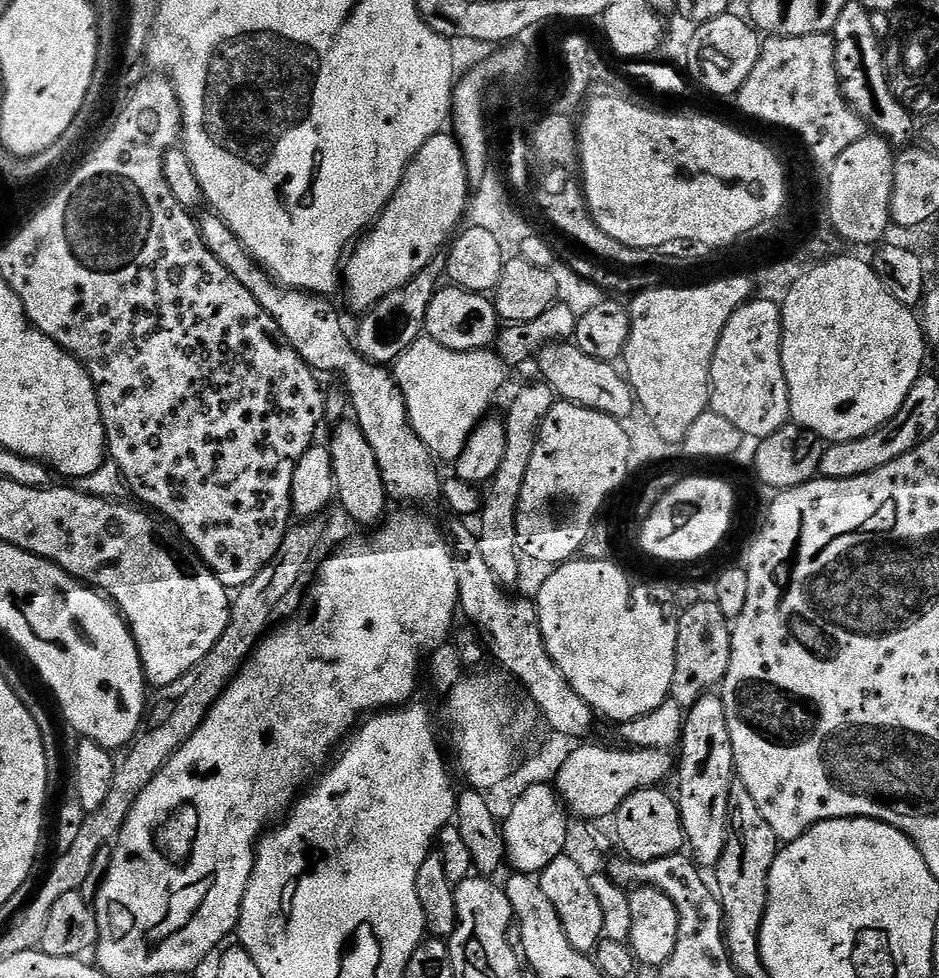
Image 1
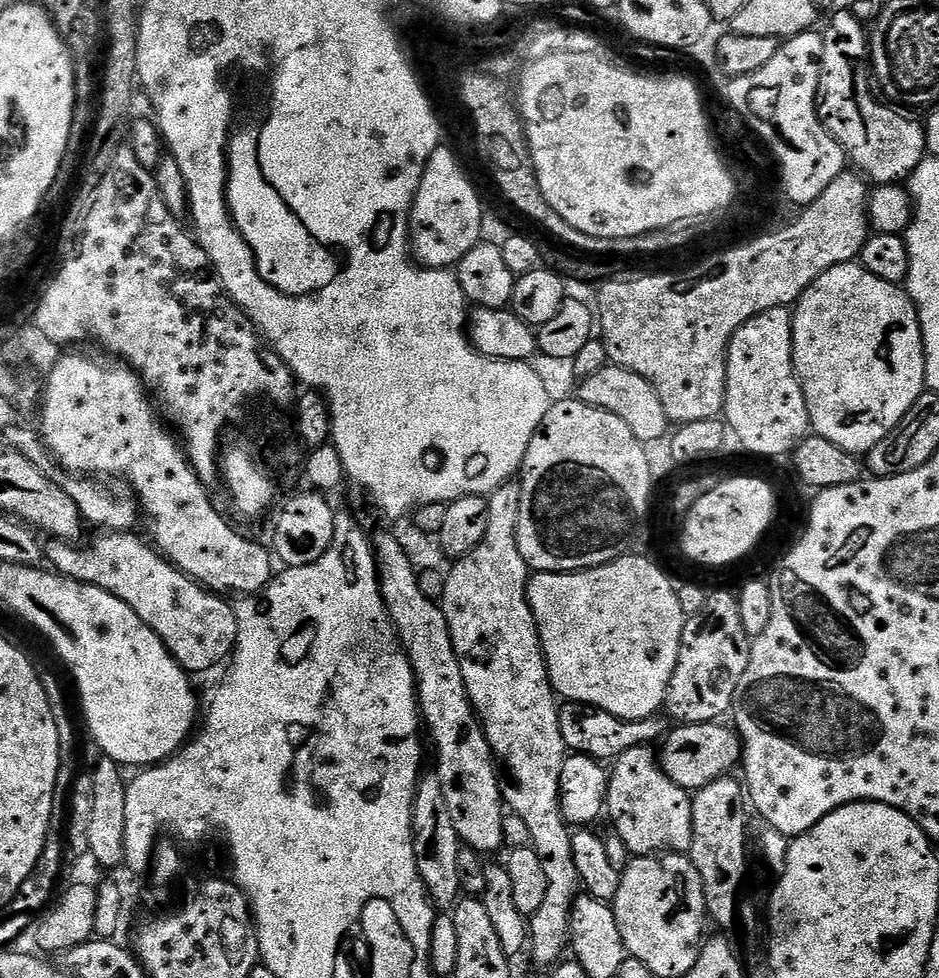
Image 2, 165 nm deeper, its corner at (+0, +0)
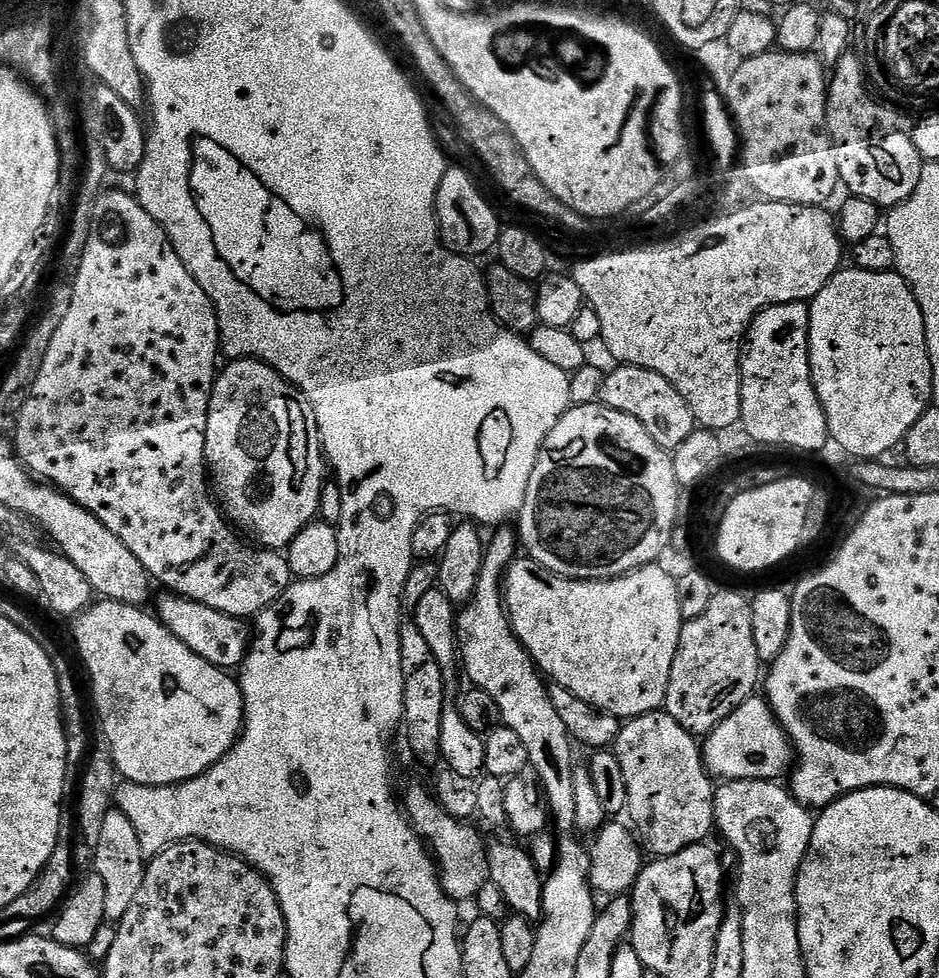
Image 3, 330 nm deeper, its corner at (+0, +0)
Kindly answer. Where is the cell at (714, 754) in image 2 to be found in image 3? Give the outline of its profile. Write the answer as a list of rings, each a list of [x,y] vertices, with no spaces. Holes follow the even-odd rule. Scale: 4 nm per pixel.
[[[760,694],[749,696],[748,701],[738,706],[713,732],[702,740],[704,766],[708,775],[720,782],[730,780],[781,779],[780,775],[790,768],[790,745],[772,715],[765,697]]]

